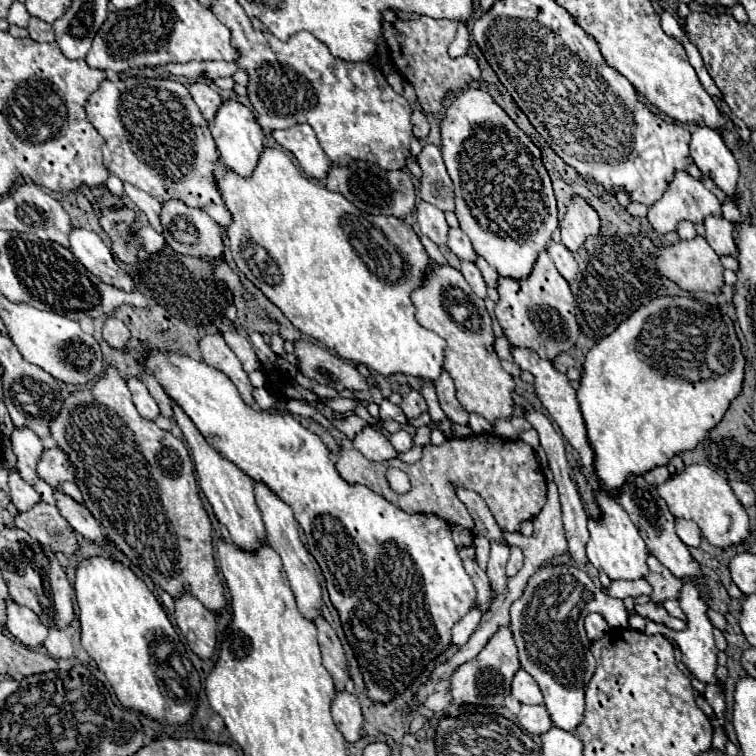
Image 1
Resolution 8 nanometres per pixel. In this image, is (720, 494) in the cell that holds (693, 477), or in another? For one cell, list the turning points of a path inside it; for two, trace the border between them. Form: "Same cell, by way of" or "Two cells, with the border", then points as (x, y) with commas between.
Same cell, by way of (709, 483)

